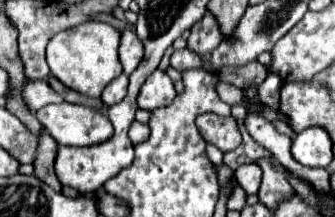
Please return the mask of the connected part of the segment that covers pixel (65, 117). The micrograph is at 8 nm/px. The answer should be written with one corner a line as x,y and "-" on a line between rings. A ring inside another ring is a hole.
68,102
50,104
38,110
36,116
56,142
68,146
100,144
114,134
112,122
102,112
86,106

